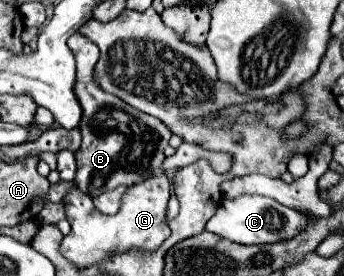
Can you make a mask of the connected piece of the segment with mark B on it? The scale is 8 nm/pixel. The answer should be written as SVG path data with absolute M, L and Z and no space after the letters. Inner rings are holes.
M73 51L77 61L77 83L75 95L81 105L81 121L79 129L83 135L81 149L75 153L77 159L77 175L71 182L51 184L49 188L49 201L61 203L63 197L69 193L71 187L81 189L89 197L97 197L105 191L117 187L133 187L155 173L161 171L163 165L163 151L169 145L171 129L153 115L141 113L115 95L105 93L93 81L93 67L99 59L99 51ZM129 161L129 165L125 163Z

